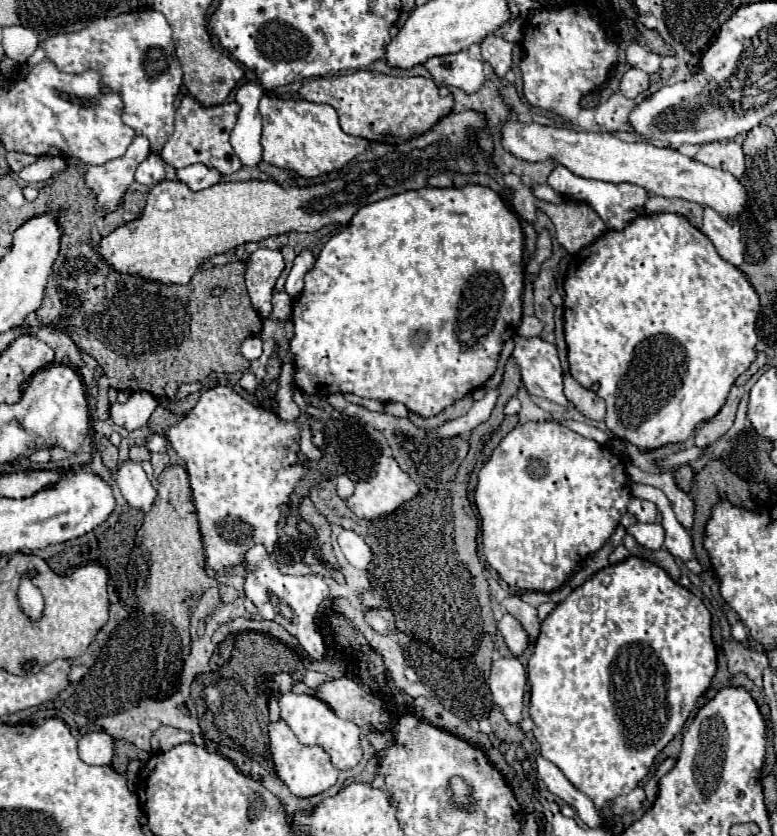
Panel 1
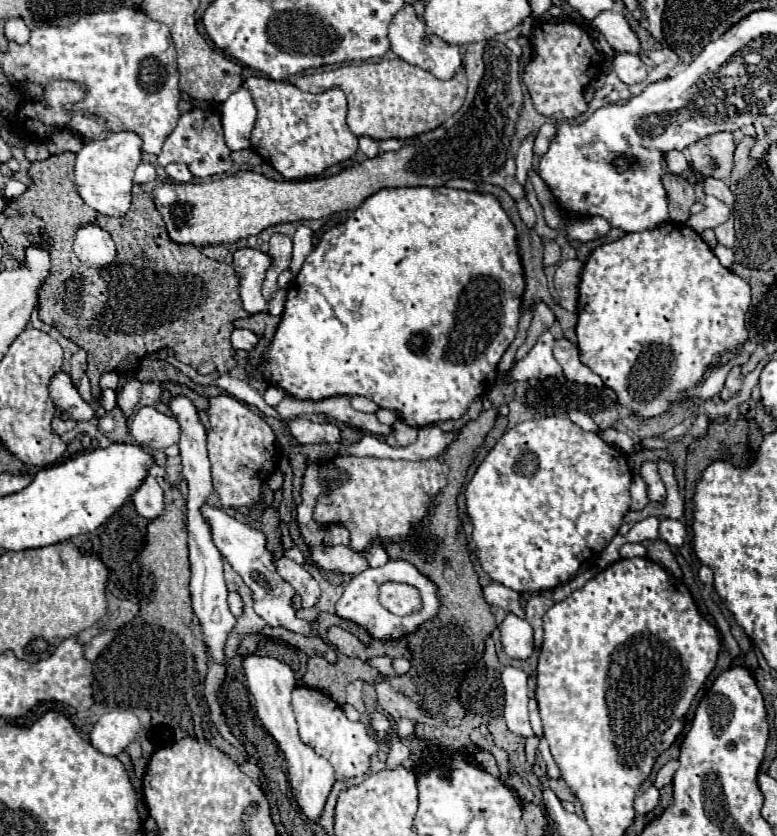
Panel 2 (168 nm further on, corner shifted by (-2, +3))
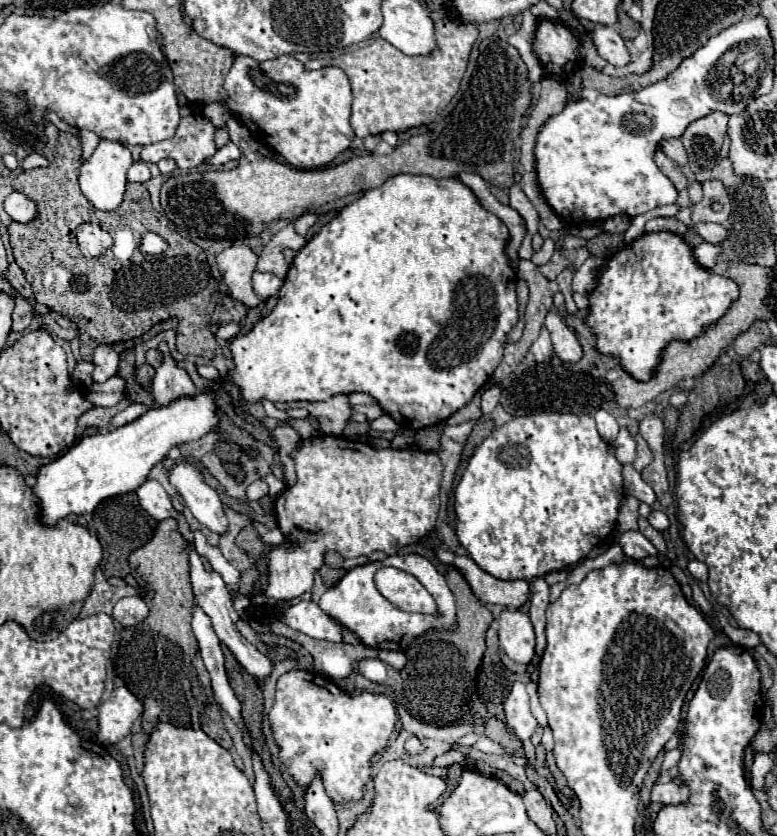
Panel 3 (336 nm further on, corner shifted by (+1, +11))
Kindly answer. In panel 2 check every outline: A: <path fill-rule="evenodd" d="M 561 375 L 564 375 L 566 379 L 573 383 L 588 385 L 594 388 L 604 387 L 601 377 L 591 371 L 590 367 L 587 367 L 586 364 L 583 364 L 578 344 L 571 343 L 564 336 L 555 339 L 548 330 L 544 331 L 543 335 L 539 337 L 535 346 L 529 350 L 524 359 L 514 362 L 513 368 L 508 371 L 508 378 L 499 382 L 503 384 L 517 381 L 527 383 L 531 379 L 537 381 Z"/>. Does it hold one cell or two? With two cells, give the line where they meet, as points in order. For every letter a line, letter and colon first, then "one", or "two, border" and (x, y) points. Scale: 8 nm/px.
A: two, border (555, 339), (552, 355), (563, 374)

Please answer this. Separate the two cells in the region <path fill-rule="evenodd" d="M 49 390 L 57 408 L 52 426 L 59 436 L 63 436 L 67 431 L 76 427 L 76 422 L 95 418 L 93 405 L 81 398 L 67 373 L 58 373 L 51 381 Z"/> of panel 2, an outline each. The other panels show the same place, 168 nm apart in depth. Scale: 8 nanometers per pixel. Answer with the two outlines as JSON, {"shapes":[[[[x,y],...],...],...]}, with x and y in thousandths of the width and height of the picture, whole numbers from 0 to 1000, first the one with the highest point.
{"shapes":[[[[75,446],[66,456],[63,467],[72,488],[81,490],[81,501],[93,500],[102,505],[122,500],[120,484],[104,476],[86,446]]],[[[73,489],[68,499],[67,510],[69,511],[69,517],[75,518],[76,522],[81,522],[86,516],[91,516],[98,511],[97,501],[86,500],[81,501],[81,490]]]]}

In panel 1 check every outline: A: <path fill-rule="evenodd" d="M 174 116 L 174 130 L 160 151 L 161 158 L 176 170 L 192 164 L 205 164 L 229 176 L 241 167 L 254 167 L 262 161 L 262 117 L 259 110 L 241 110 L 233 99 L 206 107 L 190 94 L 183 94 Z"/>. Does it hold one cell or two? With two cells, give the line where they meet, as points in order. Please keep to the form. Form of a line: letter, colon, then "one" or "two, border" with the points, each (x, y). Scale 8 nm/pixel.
A: two, border (241, 110), (229, 134), (229, 143), (243, 165)

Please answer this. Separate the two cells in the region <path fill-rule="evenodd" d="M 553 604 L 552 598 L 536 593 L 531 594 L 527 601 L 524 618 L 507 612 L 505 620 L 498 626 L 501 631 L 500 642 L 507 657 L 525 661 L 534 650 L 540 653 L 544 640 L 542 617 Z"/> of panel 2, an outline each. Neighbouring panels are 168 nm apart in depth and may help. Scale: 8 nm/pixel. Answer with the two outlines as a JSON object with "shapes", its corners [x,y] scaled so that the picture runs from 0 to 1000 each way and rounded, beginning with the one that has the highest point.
{"shapes":[[[[690,709],[683,711],[683,715],[678,719],[678,725],[674,727],[677,733],[674,739],[683,746],[687,756],[687,778],[691,781],[695,781],[700,766],[698,738],[712,722],[713,718],[710,715],[708,717],[707,714],[695,712],[695,709]]],[[[653,732],[641,751],[645,755],[644,768],[653,786],[674,791],[683,786],[687,780],[687,756],[676,739]]]]}

